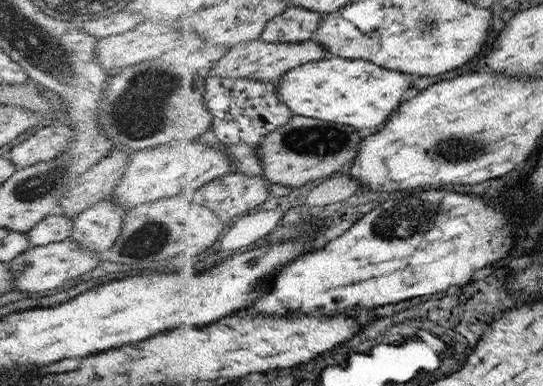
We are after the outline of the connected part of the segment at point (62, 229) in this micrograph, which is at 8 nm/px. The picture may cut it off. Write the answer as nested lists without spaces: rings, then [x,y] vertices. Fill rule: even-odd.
[[[57,211],[55,214],[46,215],[33,229],[27,232],[29,246],[42,246],[58,242],[70,237],[73,229],[73,219]]]

